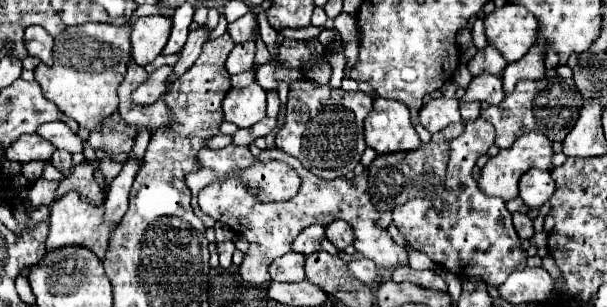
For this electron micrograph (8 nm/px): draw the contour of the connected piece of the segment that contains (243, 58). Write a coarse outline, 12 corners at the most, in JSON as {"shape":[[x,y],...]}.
{"shape":[[254,40],[236,44],[226,60],[230,74],[254,68]]}

